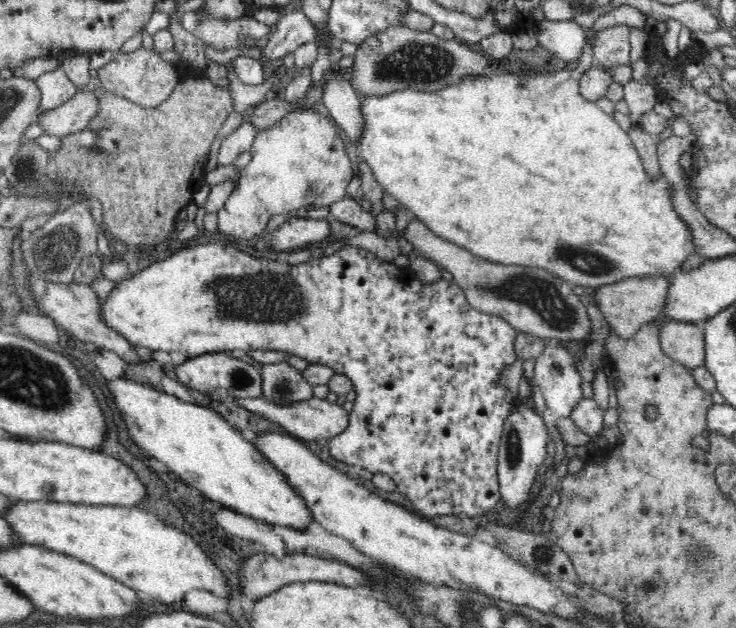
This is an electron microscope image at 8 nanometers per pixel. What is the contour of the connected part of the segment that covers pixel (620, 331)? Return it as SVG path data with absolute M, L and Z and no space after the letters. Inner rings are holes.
M658 275L652 278L630 278L618 283L602 285L595 292L594 300L604 315L609 327L622 339L632 338L644 323L650 323L661 314L663 298L670 286L671 276Z

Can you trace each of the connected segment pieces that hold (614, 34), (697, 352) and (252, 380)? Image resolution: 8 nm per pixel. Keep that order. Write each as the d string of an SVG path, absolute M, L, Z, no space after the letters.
M626 24L614 25L597 32L592 44L596 63L608 68L630 64L629 27Z
M670 322L660 326L659 346L672 360L689 369L703 366L702 324Z
M208 353L197 357L189 357L173 369L177 380L182 385L208 395L214 402L225 401L227 398L250 400L263 395L261 370L229 353Z

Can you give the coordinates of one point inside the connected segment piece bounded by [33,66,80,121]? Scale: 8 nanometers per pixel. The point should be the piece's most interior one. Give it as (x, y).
(54, 87)

